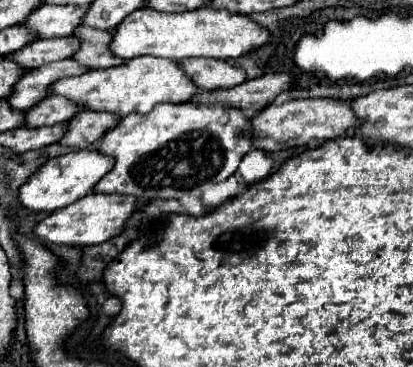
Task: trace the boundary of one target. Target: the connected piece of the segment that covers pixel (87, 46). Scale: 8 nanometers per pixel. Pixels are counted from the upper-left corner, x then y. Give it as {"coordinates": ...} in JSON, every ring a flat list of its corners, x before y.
{"coordinates":[[76,27,72,37,80,41,80,47,72,55,72,59,78,61,80,65,90,69,100,69,124,63,122,59,112,57,108,53,108,45,106,45,110,37,108,31,92,27]]}

